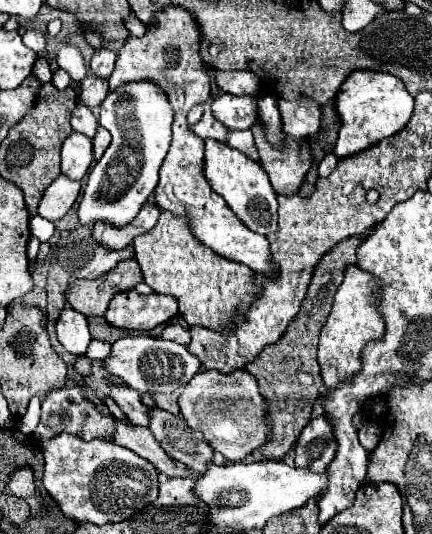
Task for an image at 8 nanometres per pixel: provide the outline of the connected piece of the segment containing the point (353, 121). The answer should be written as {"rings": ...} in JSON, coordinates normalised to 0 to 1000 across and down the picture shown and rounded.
{"rings":[[[815,133],[778,178],[778,208],[792,223],[792,238],[773,287],[782,294],[801,294],[856,275],[866,264],[884,264],[889,257],[912,253],[935,238],[935,230],[944,230],[954,204],[958,185],[921,144],[870,133]]]}

